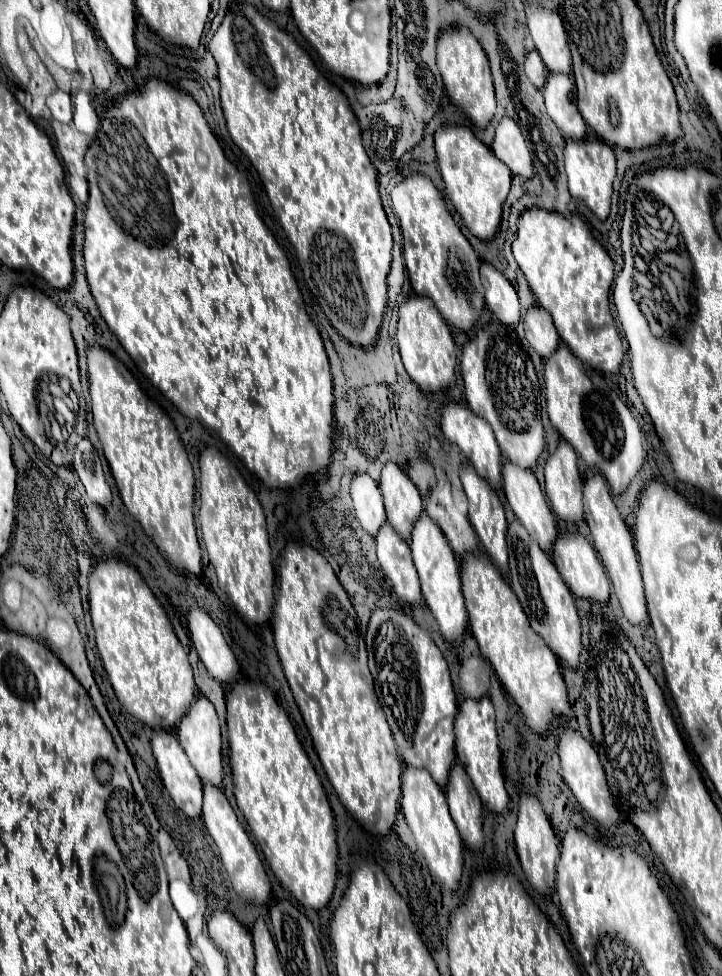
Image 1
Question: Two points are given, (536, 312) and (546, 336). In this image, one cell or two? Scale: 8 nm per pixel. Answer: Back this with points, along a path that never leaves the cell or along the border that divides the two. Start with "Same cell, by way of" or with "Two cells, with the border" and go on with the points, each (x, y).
Same cell, by way of (541, 336)

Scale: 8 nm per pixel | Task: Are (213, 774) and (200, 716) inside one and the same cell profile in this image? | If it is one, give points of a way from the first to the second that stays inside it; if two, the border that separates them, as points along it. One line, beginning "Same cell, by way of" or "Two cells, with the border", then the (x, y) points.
Same cell, by way of (207, 766)

